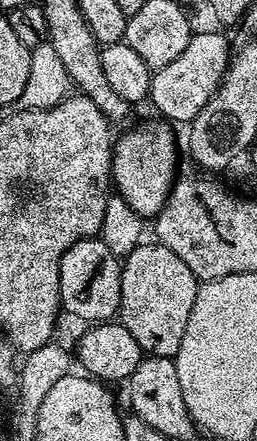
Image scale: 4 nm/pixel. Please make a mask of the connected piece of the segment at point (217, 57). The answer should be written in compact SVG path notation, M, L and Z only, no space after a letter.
M202 31L194 33L188 41L187 48L171 64L164 65L162 68L153 72L150 81L149 102L154 102L154 107L159 111L163 120L169 121L171 124L183 123L189 124L200 113L200 109L204 109L204 105L208 105L208 101L218 92L218 84L222 82L222 78L226 76L226 67L230 64L231 44L218 31Z

